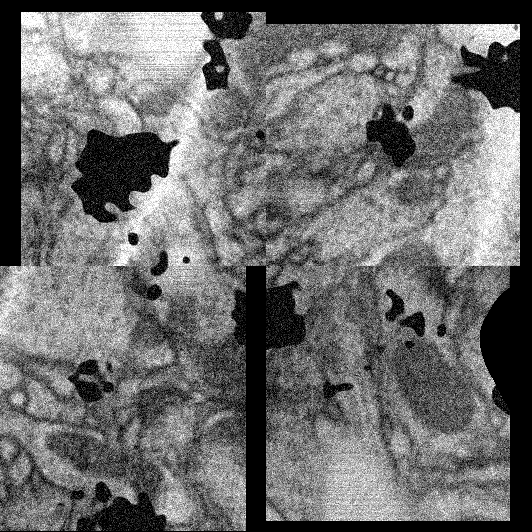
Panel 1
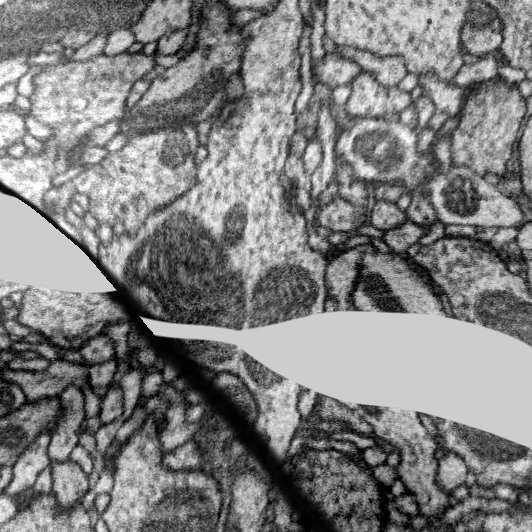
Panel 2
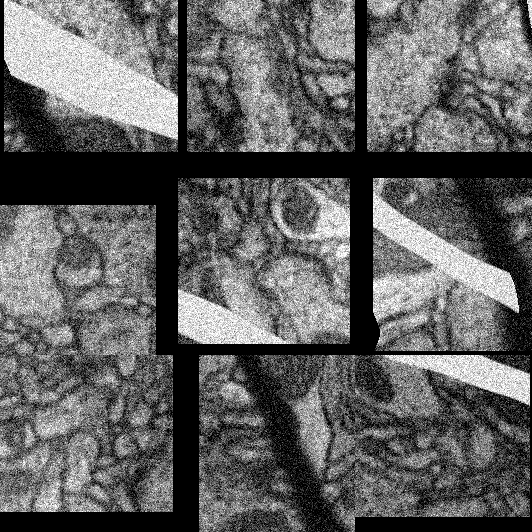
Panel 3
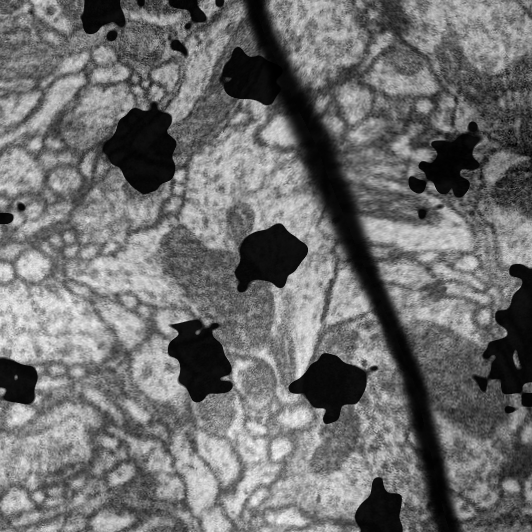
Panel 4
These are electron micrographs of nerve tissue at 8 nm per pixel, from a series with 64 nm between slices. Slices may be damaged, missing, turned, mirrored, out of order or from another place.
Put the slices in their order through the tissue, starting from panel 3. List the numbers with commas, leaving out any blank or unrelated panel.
3, 2, 1, 4

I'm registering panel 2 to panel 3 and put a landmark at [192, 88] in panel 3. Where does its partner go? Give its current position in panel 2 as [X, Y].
[203, 73]

